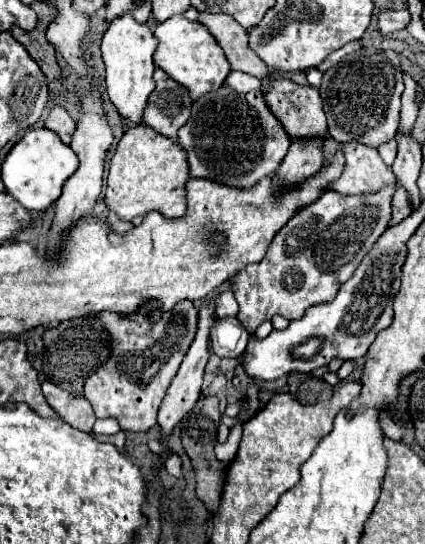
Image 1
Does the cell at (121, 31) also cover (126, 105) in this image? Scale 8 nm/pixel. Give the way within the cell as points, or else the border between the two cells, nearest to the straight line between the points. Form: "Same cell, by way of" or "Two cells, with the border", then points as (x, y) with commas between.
Same cell, by way of (126, 69)

